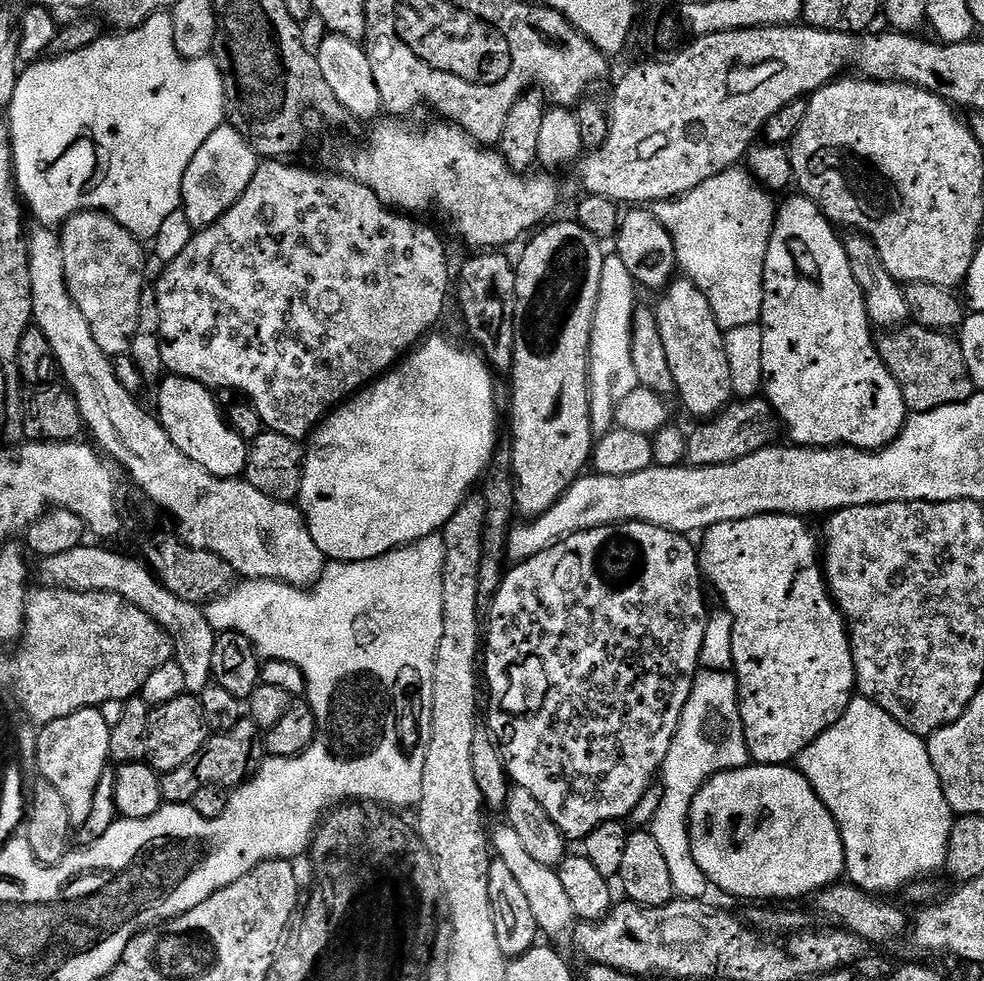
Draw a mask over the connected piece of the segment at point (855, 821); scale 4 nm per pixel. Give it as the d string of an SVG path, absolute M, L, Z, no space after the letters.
M859 694L853 695L842 718L838 722L834 722L834 726L830 726L814 742L810 742L810 746L806 746L804 753L798 757L798 771L808 779L810 786L818 794L818 798L822 798L826 810L830 810L842 838L847 879L857 888L862 888L869 894L888 894L884 892L896 892L900 887L901 891L905 886L919 881L921 878L928 878L924 876L930 875L931 872L941 871L944 868L954 813L950 802L946 802L942 782L938 782L938 770L934 770L934 762L930 762L925 737L906 730L906 726L902 726L894 718L890 718L890 714L886 714L886 710L882 710L882 706L878 706L873 700L868 700Z

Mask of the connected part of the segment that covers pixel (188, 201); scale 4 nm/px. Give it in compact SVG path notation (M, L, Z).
M221 126L218 130L214 130L214 134L210 134L210 138L202 142L198 154L194 154L194 162L186 166L186 178L182 178L182 198L180 199L182 216L185 216L196 230L208 228L214 222L218 222L218 218L222 218L222 214L229 212L240 201L242 194L246 194L257 167L256 151L248 145L246 138L242 138L242 134L238 134L238 130L234 130L231 126Z

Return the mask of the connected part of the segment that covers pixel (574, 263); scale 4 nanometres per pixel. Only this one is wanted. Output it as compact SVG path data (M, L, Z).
M570 219L570 221L562 221L561 224L551 224L541 227L531 237L533 240L525 246L520 260L515 261L516 309L514 310L514 362L510 373L510 379L512 379L512 441L510 441L510 447L512 474L516 482L516 507L519 515L524 518L541 516L543 512L550 510L550 506L554 506L554 502L562 498L562 494L566 494L569 486L580 479L582 473L589 467L594 447L594 433L590 418L590 394L588 393L588 351L592 341L592 319L598 306L598 290L602 282L602 262L606 252L605 249L600 249L601 241L577 222Z

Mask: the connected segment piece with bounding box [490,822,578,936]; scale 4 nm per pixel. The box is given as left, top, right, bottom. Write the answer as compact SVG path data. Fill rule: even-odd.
M500 822L496 829L490 832L490 848L514 874L518 886L526 893L526 903L530 905L530 914L534 914L534 922L541 933L548 936L560 936L571 933L578 917L574 914L574 906L570 906L570 898L562 887L559 871L550 866L542 866L522 846L518 834L507 822Z

